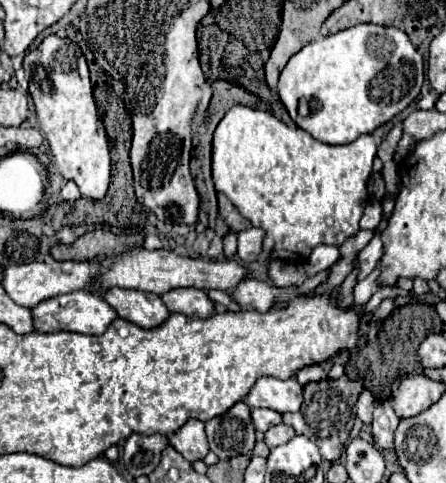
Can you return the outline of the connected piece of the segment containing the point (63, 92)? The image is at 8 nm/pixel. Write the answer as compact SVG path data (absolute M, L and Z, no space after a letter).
M48 35L38 45L38 49L26 53L24 65L32 71L28 91L34 99L38 125L40 125L42 133L46 135L46 141L50 145L50 153L54 157L56 167L60 169L64 179L70 179L78 185L82 197L104 199L110 183L110 142L106 131L104 131L104 125L98 117L98 109L96 109L96 103L92 97L92 83L90 83L90 75L88 75L88 65L86 65L86 59L82 55L80 47L70 39L62 39L58 35Z

